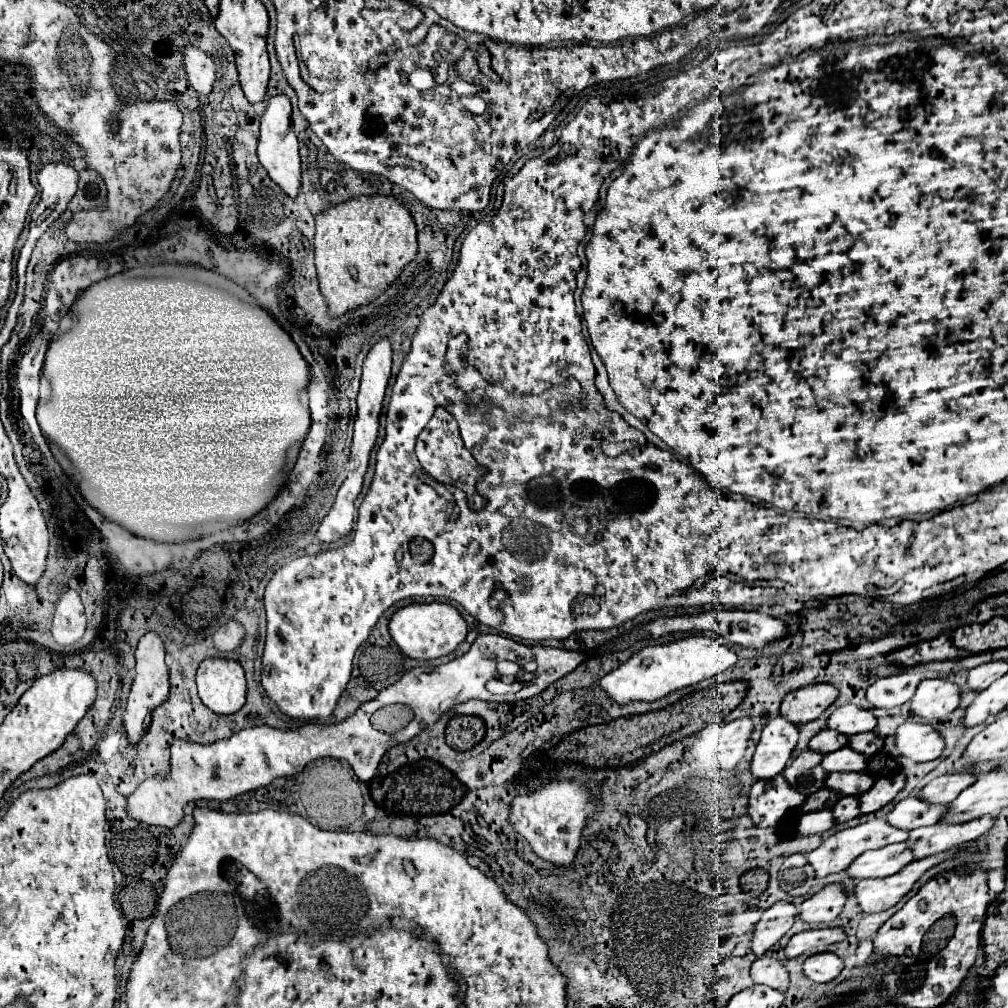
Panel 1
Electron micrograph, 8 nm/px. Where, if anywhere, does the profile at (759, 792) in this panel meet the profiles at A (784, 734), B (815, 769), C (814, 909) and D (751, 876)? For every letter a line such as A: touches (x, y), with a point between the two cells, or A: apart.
A: touches (769, 778)
B: touches (792, 785)
C: apart
D: apart

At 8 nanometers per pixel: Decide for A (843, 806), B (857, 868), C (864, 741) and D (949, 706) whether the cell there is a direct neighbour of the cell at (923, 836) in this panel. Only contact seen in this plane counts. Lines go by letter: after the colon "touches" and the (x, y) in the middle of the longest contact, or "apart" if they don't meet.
A: apart
B: touches (911, 849)
C: apart
D: apart

